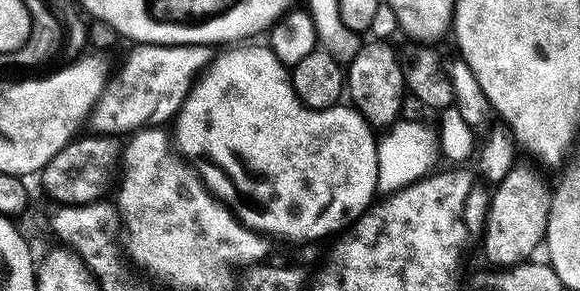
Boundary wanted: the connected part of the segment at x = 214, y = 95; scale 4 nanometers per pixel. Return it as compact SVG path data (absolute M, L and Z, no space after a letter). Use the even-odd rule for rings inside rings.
M255 43L240 44L238 47L230 48L233 50L223 54L220 58L218 56L192 86L190 95L185 99L185 103L180 107L173 121L173 126L175 125L173 137L178 148L188 158L196 157L196 159L191 159L197 162L197 172L203 178L204 185L220 201L230 206L235 216L248 229L254 229L256 232L265 235L272 235L271 233L273 233L281 237L289 237L293 241L315 241L318 237L327 237L330 233L337 232L338 229L345 228L344 230L346 230L348 226L358 221L371 208L377 197L379 188L377 183L377 151L379 146L376 130L368 125L364 117L350 104L340 103L328 109L311 109L308 105L303 104L301 98L295 94L288 66L281 64L277 55L273 55L273 51L266 44L251 44Z

